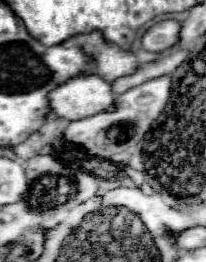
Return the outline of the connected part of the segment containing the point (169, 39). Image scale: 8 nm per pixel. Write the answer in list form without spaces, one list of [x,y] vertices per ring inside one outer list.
[[[162,20],[146,30],[146,34],[142,36],[142,48],[154,54],[170,50],[178,42],[178,32],[180,24],[176,20]]]

